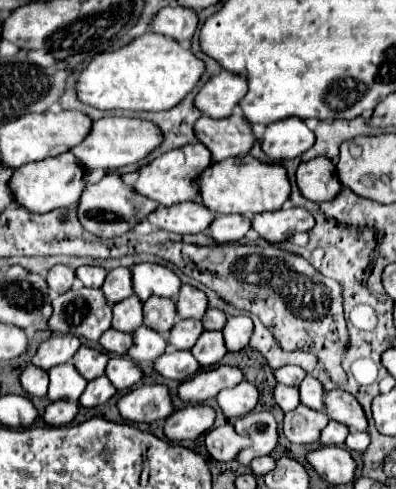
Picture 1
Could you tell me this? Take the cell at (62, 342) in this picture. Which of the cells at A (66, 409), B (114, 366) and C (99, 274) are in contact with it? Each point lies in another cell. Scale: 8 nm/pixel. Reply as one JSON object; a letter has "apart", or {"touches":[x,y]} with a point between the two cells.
{"A":"apart","B":"apart","C":"apart"}

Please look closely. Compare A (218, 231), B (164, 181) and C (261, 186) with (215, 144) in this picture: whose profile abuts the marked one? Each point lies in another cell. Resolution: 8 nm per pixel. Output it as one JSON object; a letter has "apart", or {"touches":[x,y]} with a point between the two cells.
{"A":"apart","B":{"touches":[207,149]},"C":{"touches":[231,157]}}

